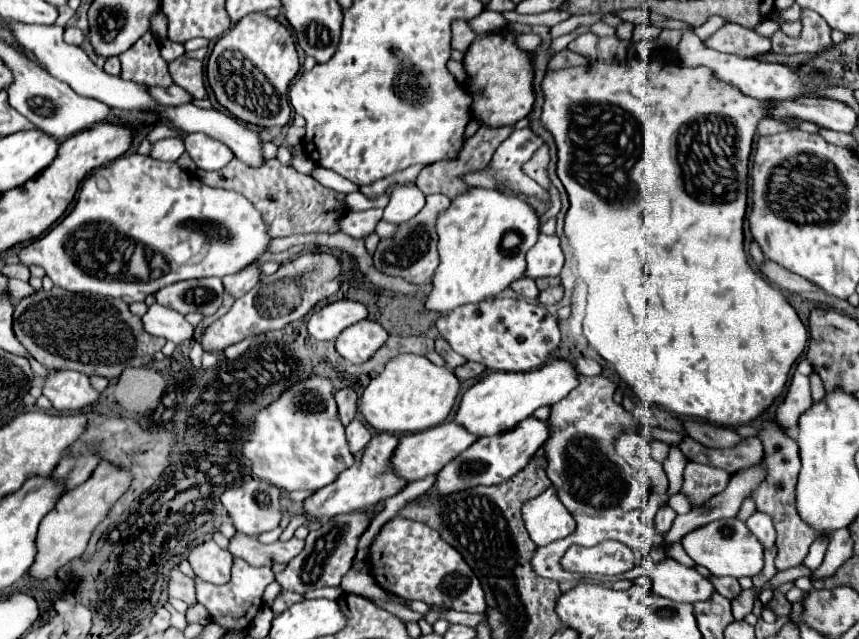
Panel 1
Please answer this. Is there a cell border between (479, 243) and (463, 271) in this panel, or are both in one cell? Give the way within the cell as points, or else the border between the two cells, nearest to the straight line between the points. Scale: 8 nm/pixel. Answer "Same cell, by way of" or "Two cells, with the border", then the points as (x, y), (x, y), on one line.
Same cell, by way of (465, 255)

